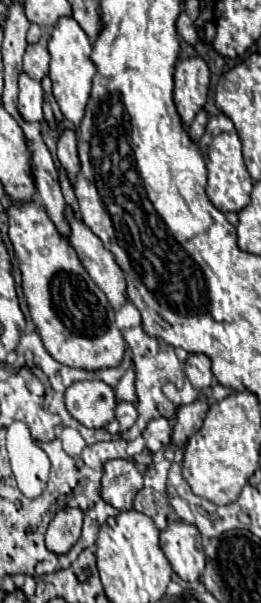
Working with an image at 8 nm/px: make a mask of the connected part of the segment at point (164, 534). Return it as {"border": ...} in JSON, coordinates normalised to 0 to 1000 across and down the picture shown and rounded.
{"border":[[[644,866],[644,876],[613,882],[613,905],[636,919],[659,945],[713,965],[751,965],[789,935],[766,882],[743,869]]]}

